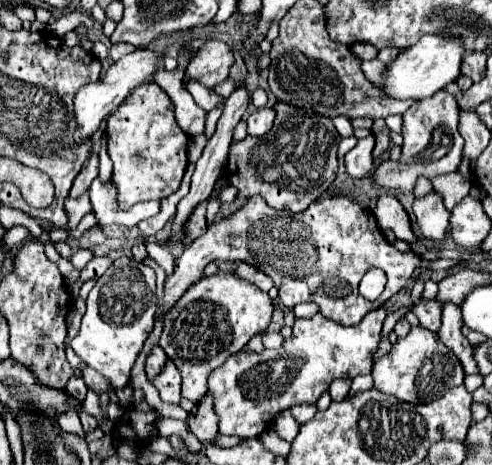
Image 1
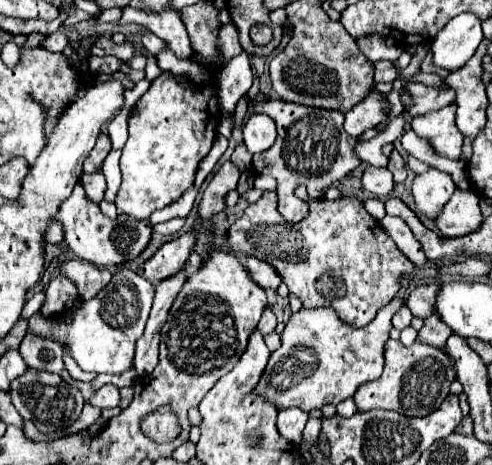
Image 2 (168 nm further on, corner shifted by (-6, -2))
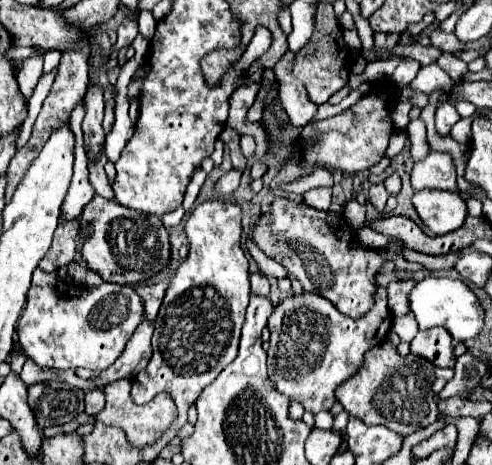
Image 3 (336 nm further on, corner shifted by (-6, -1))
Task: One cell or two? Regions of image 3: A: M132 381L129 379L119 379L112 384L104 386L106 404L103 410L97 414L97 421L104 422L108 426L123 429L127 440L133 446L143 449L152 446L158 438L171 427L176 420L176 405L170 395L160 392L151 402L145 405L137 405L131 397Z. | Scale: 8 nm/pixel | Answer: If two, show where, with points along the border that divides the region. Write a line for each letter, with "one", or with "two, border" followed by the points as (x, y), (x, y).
A: one

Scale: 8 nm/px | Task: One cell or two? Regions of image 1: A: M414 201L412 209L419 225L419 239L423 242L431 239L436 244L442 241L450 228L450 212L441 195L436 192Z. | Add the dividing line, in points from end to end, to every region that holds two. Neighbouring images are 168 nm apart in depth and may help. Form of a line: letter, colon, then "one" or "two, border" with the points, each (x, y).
A: one

